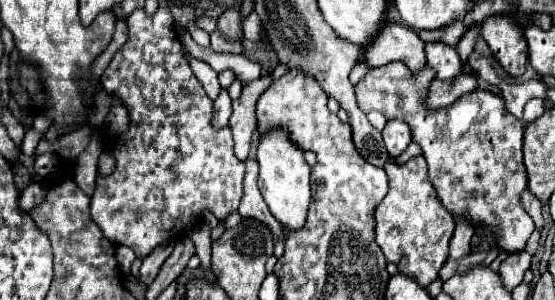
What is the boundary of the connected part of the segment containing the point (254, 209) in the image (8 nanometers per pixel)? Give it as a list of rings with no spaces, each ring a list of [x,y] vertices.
[[[247,159],[247,169],[245,169],[245,191],[243,191],[243,199],[239,205],[239,215],[241,217],[249,217],[255,221],[261,221],[263,225],[267,225],[273,233],[273,241],[275,241],[275,257],[283,255],[283,227],[279,225],[279,221],[269,213],[259,189],[257,189],[257,161]]]

